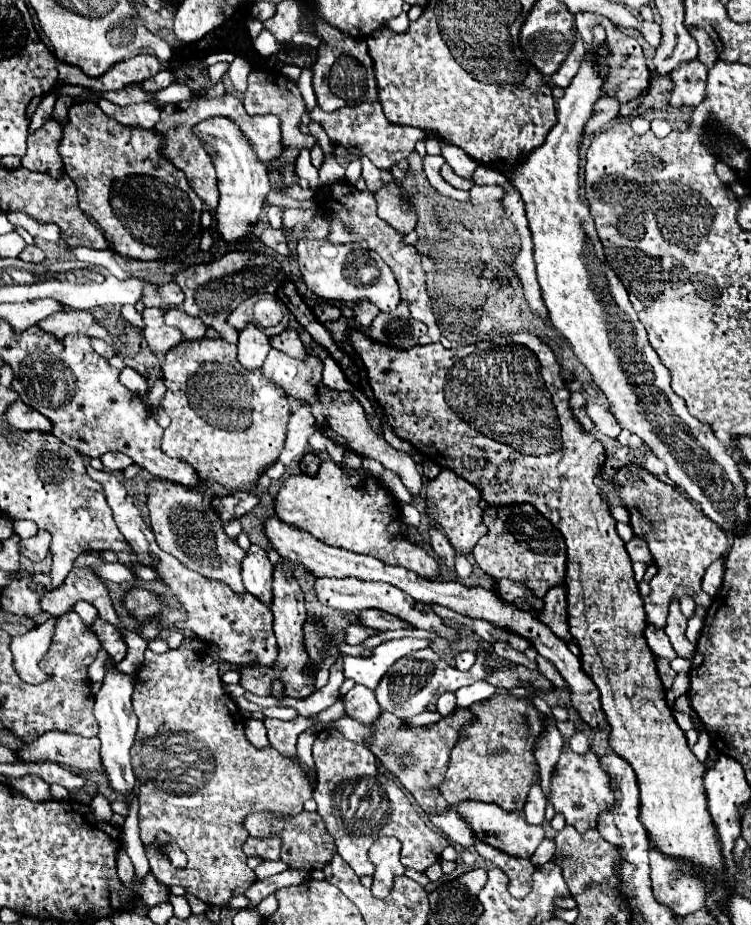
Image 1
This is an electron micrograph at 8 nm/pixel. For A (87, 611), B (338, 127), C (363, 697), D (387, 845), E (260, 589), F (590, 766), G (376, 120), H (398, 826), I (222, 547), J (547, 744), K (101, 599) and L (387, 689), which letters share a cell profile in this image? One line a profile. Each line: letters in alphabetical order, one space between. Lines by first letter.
A
B G
C
D
E
F
H
I
J
K
L

